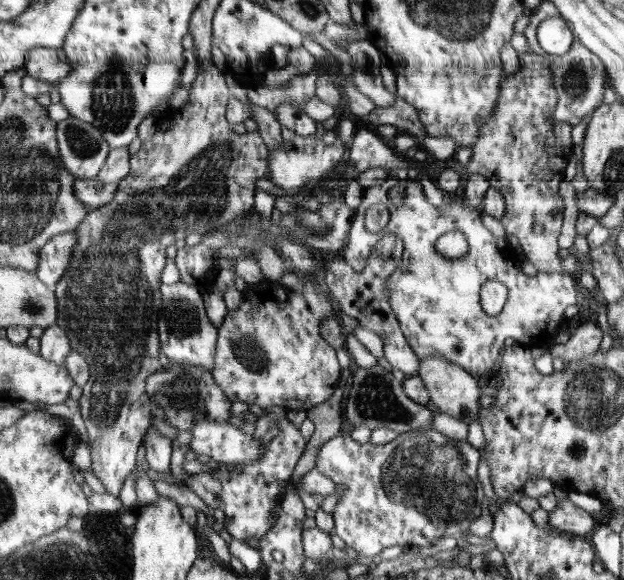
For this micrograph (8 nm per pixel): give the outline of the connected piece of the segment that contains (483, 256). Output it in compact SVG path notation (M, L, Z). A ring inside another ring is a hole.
M387 177L381 185L367 187L356 208L352 233L345 248L345 261L354 272L363 272L377 239L365 228L366 210L374 204L384 204L389 211L389 223L383 233L397 234L403 240L401 265L386 284L390 306L398 319L401 332L413 352L420 359L441 357L468 370L480 380L491 376L493 367L501 355L507 339L515 339L526 347L549 348L566 323L564 311L575 305L578 296L574 279L563 275L561 285L539 285L537 277L521 273L517 253L508 239L495 239L493 233L481 223L478 211L467 207L437 208L425 199L418 179L405 183L405 197L401 205L395 205L389 190L399 185L399 177ZM459 231L465 235L467 254L457 259L447 259L437 253L435 244L439 235ZM489 281L499 281L508 287L508 302L497 315L485 313L480 302L481 286Z

